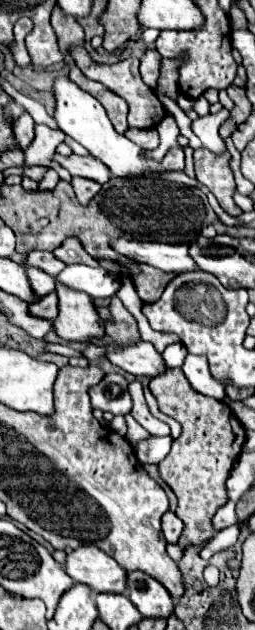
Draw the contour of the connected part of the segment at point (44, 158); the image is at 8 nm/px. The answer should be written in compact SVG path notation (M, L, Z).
M37 124L35 126L35 140L33 144L25 150L25 162L27 164L43 164L49 166L53 170L57 170L57 174L63 180L71 180L71 174L67 170L63 170L59 164L51 162L51 156L55 154L55 148L65 140L63 130L59 128L49 128L45 124Z

